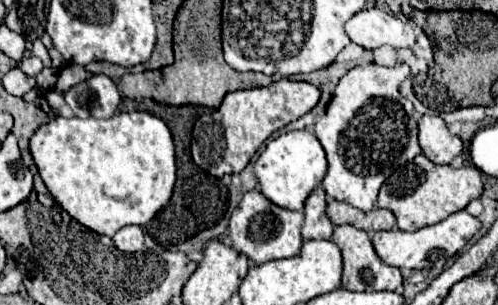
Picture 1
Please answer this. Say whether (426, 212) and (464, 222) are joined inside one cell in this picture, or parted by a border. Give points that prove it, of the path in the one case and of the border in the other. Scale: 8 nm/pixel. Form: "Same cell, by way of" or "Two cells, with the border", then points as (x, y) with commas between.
Two cells, with the border (396, 226), (401, 231), (413, 232), (429, 225), (435, 225), (435, 223), (443, 221), (449, 215), (465, 209)

